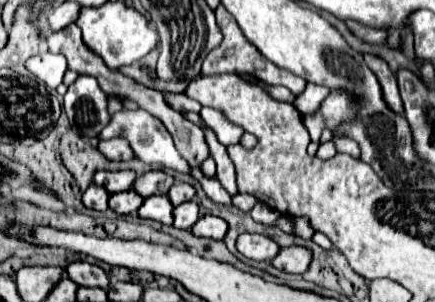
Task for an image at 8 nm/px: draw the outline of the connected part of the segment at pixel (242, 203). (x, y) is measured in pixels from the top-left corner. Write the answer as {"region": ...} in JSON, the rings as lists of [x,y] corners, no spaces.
{"region":[[[238,193],[231,197],[232,204],[243,212],[250,211],[257,202],[257,199],[250,194]]]}

